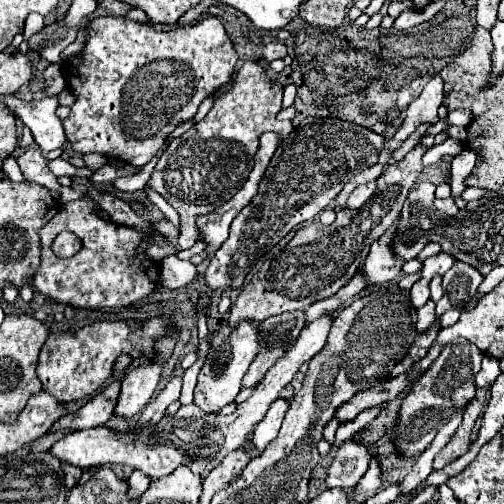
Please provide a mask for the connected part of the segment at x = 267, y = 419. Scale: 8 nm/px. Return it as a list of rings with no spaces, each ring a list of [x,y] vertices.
[[[278,398],[272,402],[268,414],[264,416],[262,422],[258,422],[258,426],[254,428],[254,434],[252,434],[252,444],[258,452],[262,452],[276,436],[278,436],[278,430],[280,430],[280,424],[284,420],[284,414],[288,412],[288,400],[284,398]]]

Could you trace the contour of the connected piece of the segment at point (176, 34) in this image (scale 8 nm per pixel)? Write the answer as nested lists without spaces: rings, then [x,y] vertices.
[[[98,16],[86,24],[86,44],[76,54],[64,60],[62,72],[76,102],[70,106],[70,116],[64,120],[66,136],[72,150],[78,154],[98,152],[116,156],[132,166],[148,164],[164,140],[176,126],[188,122],[204,98],[226,86],[234,74],[238,54],[228,38],[222,22],[216,16],[206,16],[196,24],[162,30],[150,22],[134,22],[128,18]]]

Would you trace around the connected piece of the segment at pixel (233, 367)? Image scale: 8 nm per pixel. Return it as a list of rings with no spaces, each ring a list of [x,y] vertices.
[[[224,320],[220,324],[220,328],[210,334],[208,340],[210,340],[210,352],[204,360],[200,374],[198,374],[194,404],[208,414],[216,414],[220,408],[234,402],[234,398],[242,390],[242,378],[248,372],[248,366],[260,352],[258,324],[254,324],[250,320],[240,320],[240,324],[236,328],[230,328],[230,324]]]

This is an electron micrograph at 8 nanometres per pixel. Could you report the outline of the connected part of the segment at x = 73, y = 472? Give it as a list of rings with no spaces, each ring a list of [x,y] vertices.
[[[64,464],[64,472],[66,472],[66,486],[72,490],[78,486],[80,482],[80,476],[82,476],[82,470],[78,466],[70,466],[70,464]]]

